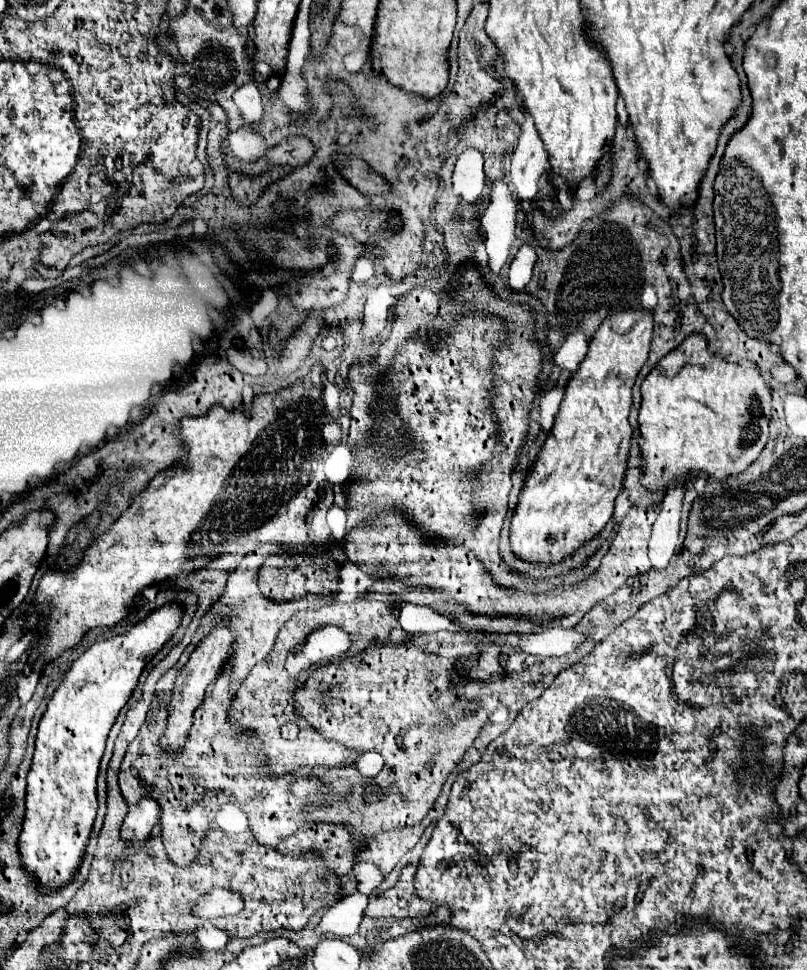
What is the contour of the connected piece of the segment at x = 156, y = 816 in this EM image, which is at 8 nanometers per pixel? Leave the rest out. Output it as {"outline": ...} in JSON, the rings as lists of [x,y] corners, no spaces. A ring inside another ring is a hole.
{"outline":[[[144,796],[124,818],[122,838],[126,842],[142,842],[152,834],[154,824],[160,820],[160,806],[152,796]]]}

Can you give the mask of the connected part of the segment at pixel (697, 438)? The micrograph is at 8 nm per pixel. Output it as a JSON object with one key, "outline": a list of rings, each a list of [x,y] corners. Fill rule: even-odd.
{"outline":[[[690,336],[678,352],[656,364],[640,390],[640,470],[642,484],[650,492],[666,492],[674,480],[700,474],[714,480],[736,476],[760,456],[768,440],[772,394],[760,370],[714,356],[702,336]]]}

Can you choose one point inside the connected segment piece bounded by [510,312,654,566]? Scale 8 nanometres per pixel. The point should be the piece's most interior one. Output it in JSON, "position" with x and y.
{"position":[568,498]}

